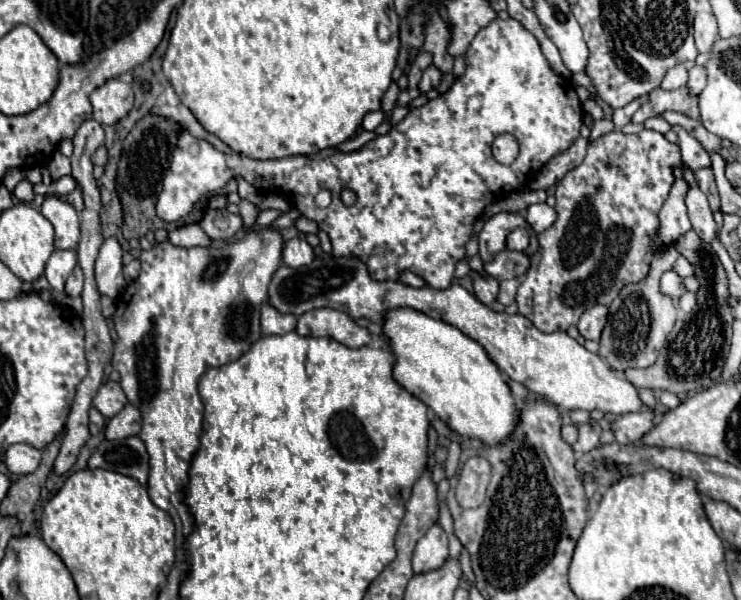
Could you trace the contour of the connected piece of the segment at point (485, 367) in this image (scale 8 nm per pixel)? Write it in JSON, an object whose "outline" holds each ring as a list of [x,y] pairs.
{"outline":[[[415,309],[389,311],[383,323],[383,331],[389,337],[389,349],[395,355],[395,381],[403,385],[411,395],[421,399],[429,409],[433,409],[449,429],[457,431],[465,439],[479,439],[489,447],[509,439],[509,431],[513,431],[513,423],[517,423],[517,405],[499,367],[489,359],[487,351],[477,341],[463,335],[457,327]]]}

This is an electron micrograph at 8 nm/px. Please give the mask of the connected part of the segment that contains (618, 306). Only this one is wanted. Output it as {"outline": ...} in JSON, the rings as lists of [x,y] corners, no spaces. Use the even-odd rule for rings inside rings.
{"outline":[[[673,245],[661,249],[655,253],[651,271],[641,283],[625,285],[617,299],[609,305],[609,319],[601,335],[601,349],[599,355],[617,371],[625,371],[629,367],[649,367],[655,363],[659,349],[665,345],[667,335],[671,333],[675,325],[675,303],[669,299],[669,295],[661,295],[659,289],[659,277],[669,271],[675,263],[679,253]]]}

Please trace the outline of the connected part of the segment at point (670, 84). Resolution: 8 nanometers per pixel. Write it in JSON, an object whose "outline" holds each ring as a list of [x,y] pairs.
{"outline":[[[679,63],[677,67],[667,71],[661,87],[663,89],[677,89],[677,87],[683,87],[683,85],[687,85],[687,67],[683,63]]]}

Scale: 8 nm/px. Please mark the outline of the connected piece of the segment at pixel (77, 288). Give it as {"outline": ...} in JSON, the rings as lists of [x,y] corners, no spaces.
{"outline":[[[77,265],[65,283],[65,293],[71,297],[79,297],[81,291],[83,291],[83,273],[81,273],[81,267]]]}

